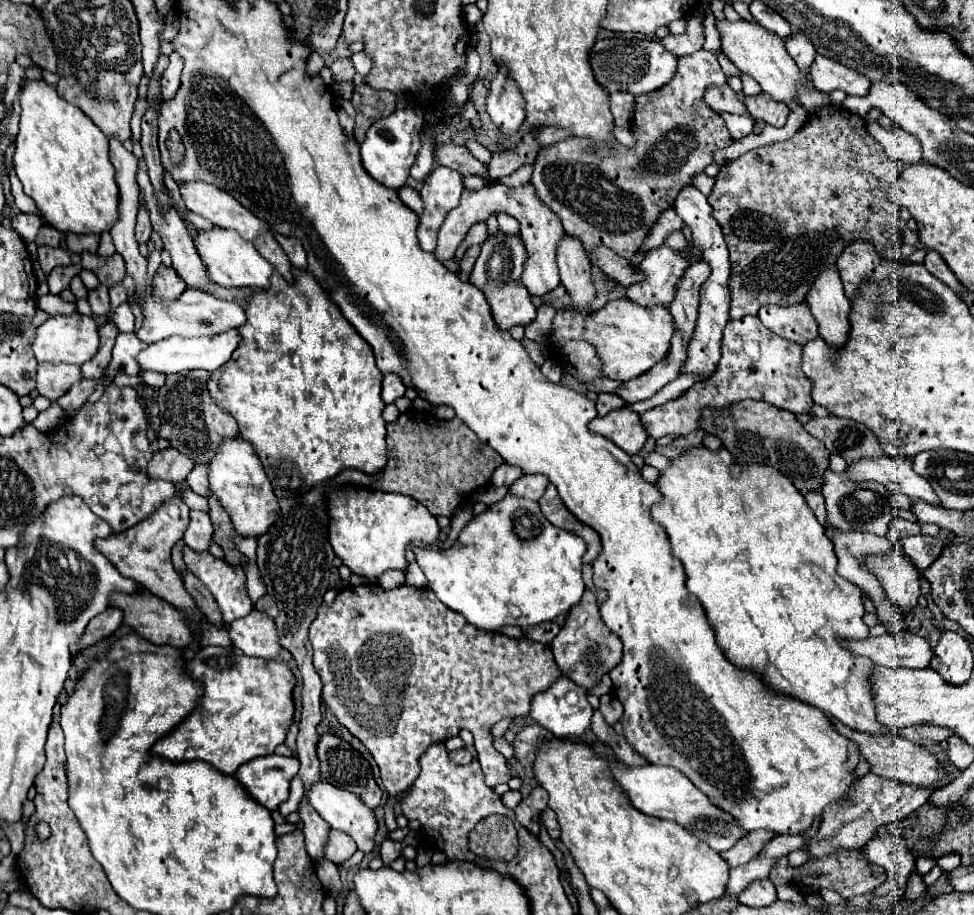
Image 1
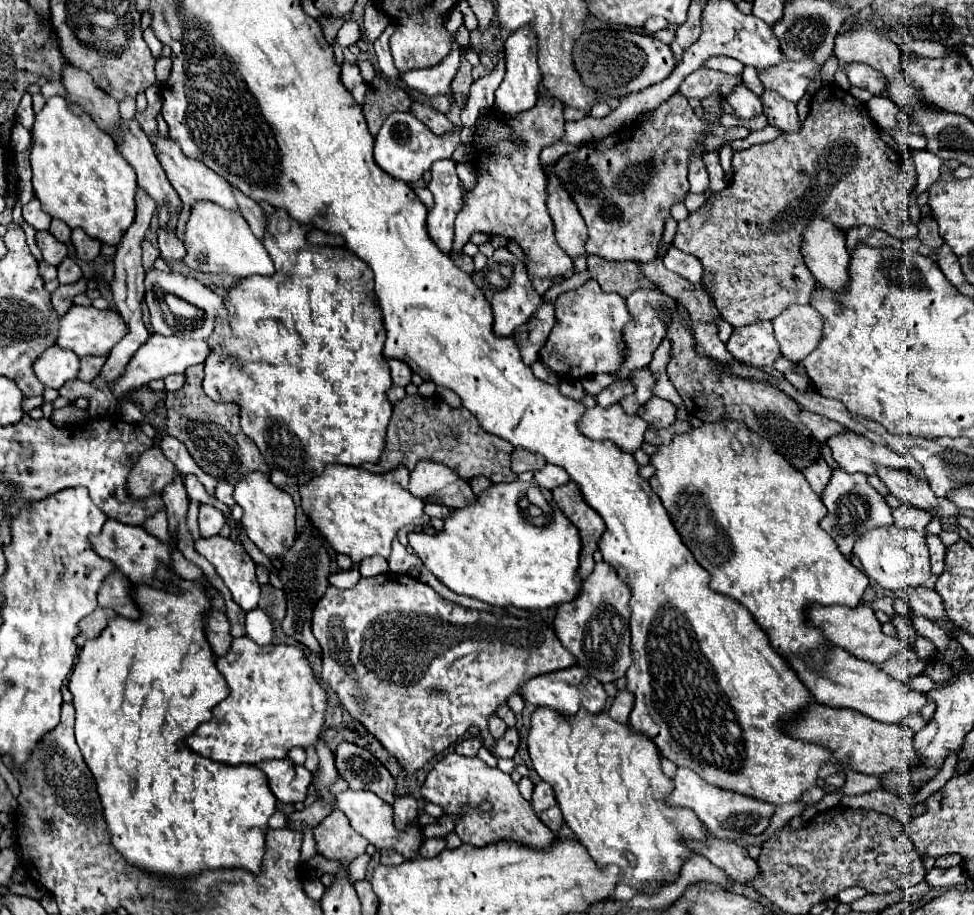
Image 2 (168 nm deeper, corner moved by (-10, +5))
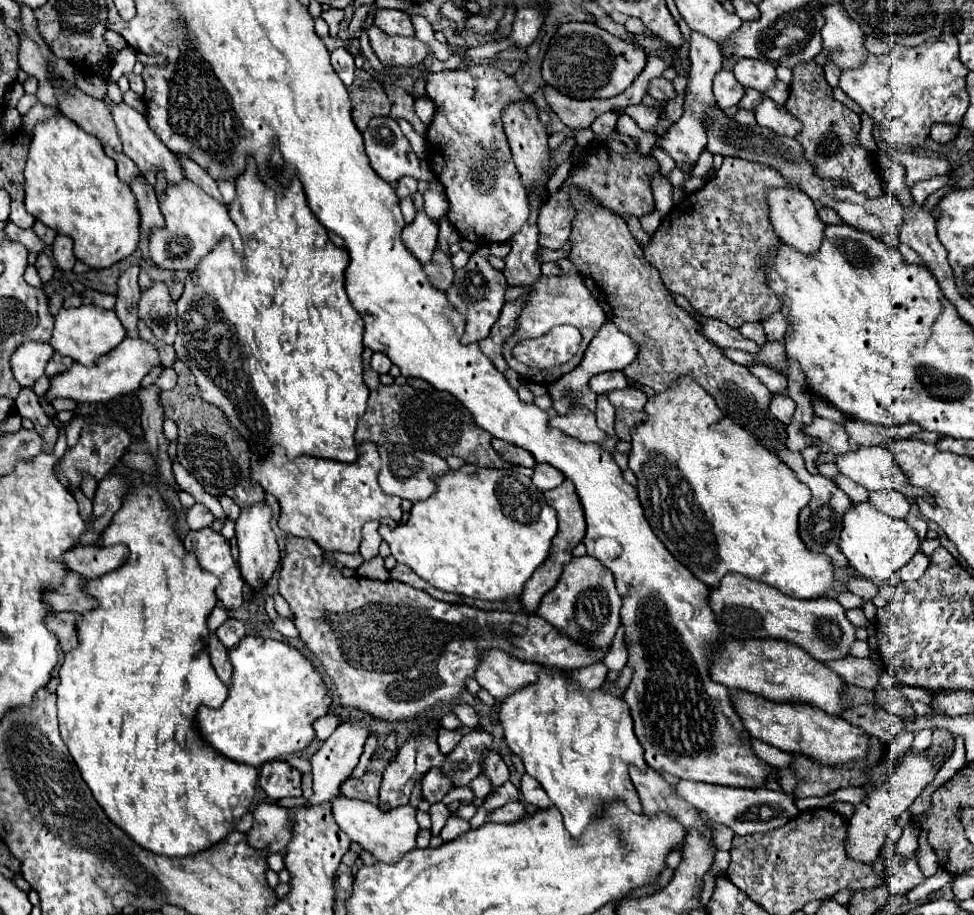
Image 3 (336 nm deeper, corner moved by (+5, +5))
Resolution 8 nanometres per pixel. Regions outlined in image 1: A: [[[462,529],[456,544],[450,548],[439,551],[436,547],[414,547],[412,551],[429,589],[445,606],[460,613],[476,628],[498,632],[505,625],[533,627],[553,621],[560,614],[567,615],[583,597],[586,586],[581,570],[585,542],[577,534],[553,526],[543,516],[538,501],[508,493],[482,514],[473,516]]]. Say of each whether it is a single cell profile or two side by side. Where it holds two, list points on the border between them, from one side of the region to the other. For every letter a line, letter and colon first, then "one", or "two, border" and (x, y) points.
A: one

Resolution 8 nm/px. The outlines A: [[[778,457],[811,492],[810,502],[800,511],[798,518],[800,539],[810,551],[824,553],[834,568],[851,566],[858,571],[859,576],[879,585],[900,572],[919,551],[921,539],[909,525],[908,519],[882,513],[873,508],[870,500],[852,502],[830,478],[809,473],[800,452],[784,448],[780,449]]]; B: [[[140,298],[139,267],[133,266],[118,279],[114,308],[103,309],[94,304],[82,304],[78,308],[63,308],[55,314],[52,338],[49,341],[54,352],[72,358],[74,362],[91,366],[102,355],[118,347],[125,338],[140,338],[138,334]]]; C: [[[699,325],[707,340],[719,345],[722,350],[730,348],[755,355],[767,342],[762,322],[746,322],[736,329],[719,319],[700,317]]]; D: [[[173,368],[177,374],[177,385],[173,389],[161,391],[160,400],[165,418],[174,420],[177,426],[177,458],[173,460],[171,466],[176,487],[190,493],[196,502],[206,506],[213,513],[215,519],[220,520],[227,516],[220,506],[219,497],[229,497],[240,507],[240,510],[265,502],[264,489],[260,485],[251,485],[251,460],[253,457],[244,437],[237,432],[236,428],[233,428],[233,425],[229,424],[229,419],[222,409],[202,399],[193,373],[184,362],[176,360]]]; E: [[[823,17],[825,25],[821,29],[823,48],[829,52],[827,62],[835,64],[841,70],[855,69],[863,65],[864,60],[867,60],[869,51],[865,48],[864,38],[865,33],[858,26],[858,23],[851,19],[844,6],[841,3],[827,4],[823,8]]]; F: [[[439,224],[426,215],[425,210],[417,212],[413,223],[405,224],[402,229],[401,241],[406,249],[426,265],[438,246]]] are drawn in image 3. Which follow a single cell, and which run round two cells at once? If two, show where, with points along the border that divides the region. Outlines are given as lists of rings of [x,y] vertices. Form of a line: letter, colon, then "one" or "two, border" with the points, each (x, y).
A: two, border (852, 502), (841, 520), (842, 525), (838, 540), (839, 550), (849, 565)
B: two, border (114, 308), (115, 315), (125, 328), (127, 337)
C: two, border (739, 329), (742, 334), (755, 341), (761, 347)
D: two, border (177, 458), (181, 465), (206, 491), (218, 498)
E: one
F: one

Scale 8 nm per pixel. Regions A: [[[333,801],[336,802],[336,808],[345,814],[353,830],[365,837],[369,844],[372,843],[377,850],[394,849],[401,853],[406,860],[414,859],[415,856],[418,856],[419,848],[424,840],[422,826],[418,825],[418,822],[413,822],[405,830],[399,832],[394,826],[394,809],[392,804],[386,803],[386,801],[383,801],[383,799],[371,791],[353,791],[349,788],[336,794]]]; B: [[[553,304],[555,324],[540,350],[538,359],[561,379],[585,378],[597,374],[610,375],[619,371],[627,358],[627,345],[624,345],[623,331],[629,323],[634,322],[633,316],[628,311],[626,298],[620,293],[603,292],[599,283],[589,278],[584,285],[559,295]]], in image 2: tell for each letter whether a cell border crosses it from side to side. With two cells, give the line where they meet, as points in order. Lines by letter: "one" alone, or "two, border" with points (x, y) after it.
A: one
B: one

